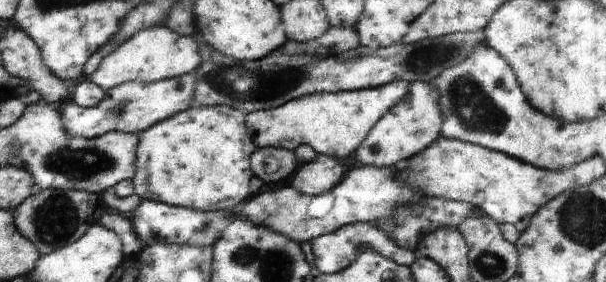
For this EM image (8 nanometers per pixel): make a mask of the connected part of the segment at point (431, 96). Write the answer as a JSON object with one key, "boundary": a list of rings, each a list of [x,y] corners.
{"boundary":[[[413,82],[405,98],[393,107],[363,138],[353,157],[364,166],[394,167],[398,162],[421,154],[442,135],[444,116],[440,109],[441,95],[430,82]]]}

